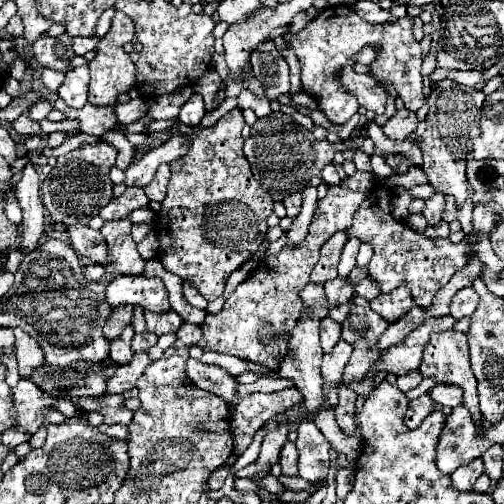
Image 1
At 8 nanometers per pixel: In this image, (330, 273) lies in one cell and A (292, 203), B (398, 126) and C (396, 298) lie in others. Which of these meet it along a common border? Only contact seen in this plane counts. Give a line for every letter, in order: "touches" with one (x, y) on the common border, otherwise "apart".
A: apart
B: apart
C: apart

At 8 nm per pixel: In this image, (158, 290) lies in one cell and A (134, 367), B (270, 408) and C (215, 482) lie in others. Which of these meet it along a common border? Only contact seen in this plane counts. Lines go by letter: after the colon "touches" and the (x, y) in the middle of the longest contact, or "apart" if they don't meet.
A: apart
B: apart
C: apart

